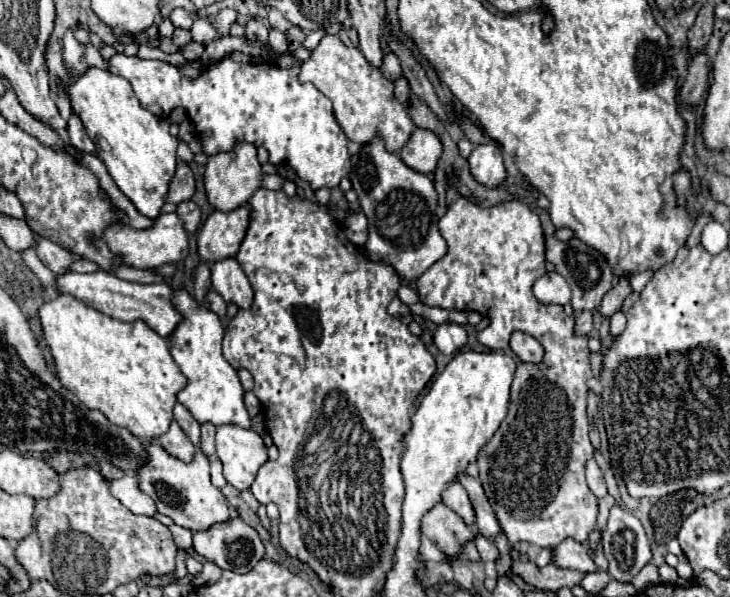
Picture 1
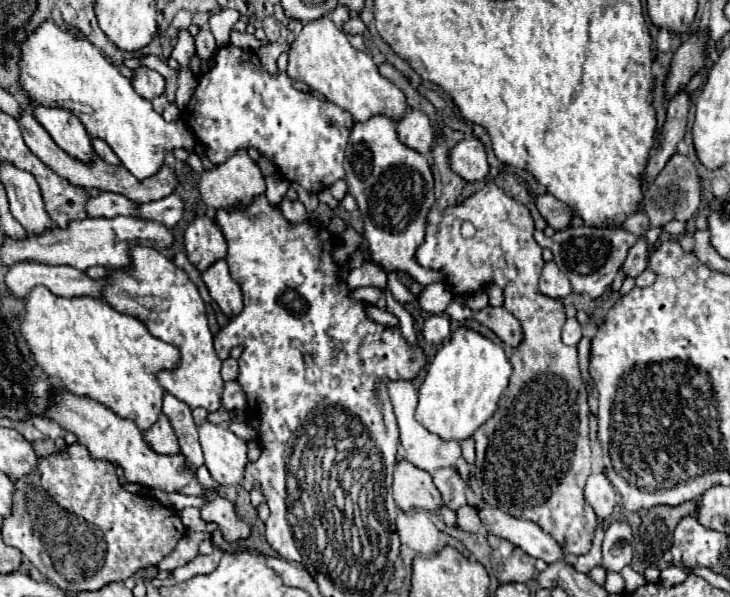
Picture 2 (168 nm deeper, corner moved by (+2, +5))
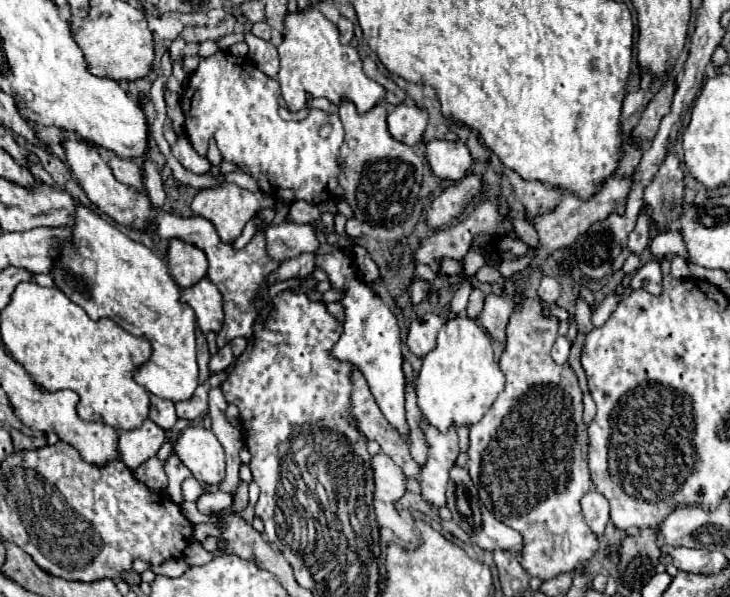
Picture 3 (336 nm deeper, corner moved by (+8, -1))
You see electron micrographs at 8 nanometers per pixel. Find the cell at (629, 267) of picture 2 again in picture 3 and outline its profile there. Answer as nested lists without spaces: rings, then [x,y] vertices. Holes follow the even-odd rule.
[[[641,211],[641,215],[637,217],[637,225],[635,225],[635,229],[631,231],[629,243],[627,243],[627,247],[629,247],[633,253],[641,255],[643,249],[649,245],[651,225],[653,225],[653,221],[651,221],[651,217],[647,215],[647,211]]]

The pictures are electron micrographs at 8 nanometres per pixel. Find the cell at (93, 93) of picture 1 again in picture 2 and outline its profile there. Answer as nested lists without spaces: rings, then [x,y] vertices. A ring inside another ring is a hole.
[[[43,23],[35,33],[25,37],[19,49],[23,55],[21,87],[29,97],[39,105],[65,107],[77,115],[87,133],[103,139],[137,181],[155,175],[171,149],[193,151],[195,135],[185,121],[167,123],[155,113],[151,101],[133,91],[131,81],[97,47],[85,39],[77,39],[73,31],[55,23]]]

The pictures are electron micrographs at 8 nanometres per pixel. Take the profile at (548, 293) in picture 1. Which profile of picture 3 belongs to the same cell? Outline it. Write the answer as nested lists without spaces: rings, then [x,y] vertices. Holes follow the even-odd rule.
[[[543,277],[543,279],[541,279],[541,287],[539,287],[537,293],[539,293],[541,301],[545,301],[545,303],[555,303],[555,301],[559,299],[561,285],[559,285],[559,281],[553,279],[553,277]]]

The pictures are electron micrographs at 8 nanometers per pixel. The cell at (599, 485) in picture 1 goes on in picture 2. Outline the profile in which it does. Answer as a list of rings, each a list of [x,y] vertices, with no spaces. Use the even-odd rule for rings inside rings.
[[[593,473],[585,485],[585,501],[595,509],[597,517],[609,519],[617,501],[615,487],[603,473]]]

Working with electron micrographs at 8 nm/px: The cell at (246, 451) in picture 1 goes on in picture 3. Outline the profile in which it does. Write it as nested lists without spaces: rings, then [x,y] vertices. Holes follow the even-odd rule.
[[[187,427],[173,443],[173,453],[197,481],[221,483],[225,475],[225,453],[215,435],[205,427]]]

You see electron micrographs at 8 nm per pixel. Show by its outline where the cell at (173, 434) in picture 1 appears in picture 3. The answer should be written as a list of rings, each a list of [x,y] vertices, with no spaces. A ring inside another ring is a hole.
[[[145,419],[141,427],[133,431],[123,431],[117,439],[117,453],[119,459],[129,467],[137,469],[141,463],[157,455],[159,447],[163,445],[163,429],[153,423],[151,419]]]

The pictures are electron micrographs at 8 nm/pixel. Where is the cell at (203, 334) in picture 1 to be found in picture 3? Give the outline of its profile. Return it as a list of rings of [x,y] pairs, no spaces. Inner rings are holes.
[[[75,205],[71,231],[71,243],[63,245],[49,271],[55,287],[83,307],[93,321],[103,317],[113,319],[131,335],[151,343],[149,361],[139,365],[133,373],[133,379],[141,387],[173,403],[191,399],[199,385],[195,361],[195,313],[179,301],[179,287],[169,275],[167,263],[143,243],[129,239],[87,205]]]

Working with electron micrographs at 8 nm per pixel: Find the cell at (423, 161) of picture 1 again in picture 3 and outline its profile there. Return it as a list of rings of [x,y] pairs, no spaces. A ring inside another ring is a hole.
[[[401,103],[393,107],[393,111],[387,115],[389,133],[407,145],[417,145],[423,139],[423,131],[427,127],[427,111],[417,105]]]

